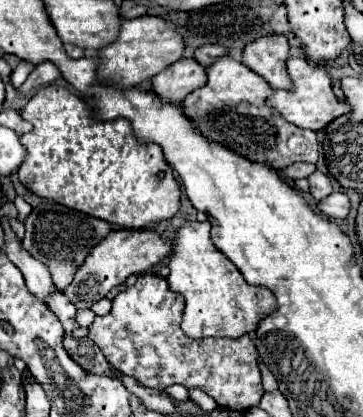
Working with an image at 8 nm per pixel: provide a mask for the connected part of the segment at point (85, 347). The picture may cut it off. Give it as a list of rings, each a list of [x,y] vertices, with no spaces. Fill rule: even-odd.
[[[64,336],[62,340],[64,350],[70,352],[70,358],[80,364],[82,368],[86,368],[86,372],[90,374],[100,374],[100,376],[110,376],[110,378],[118,378],[120,372],[112,370],[108,360],[102,356],[102,350],[90,340],[90,338],[72,338],[72,336]]]

